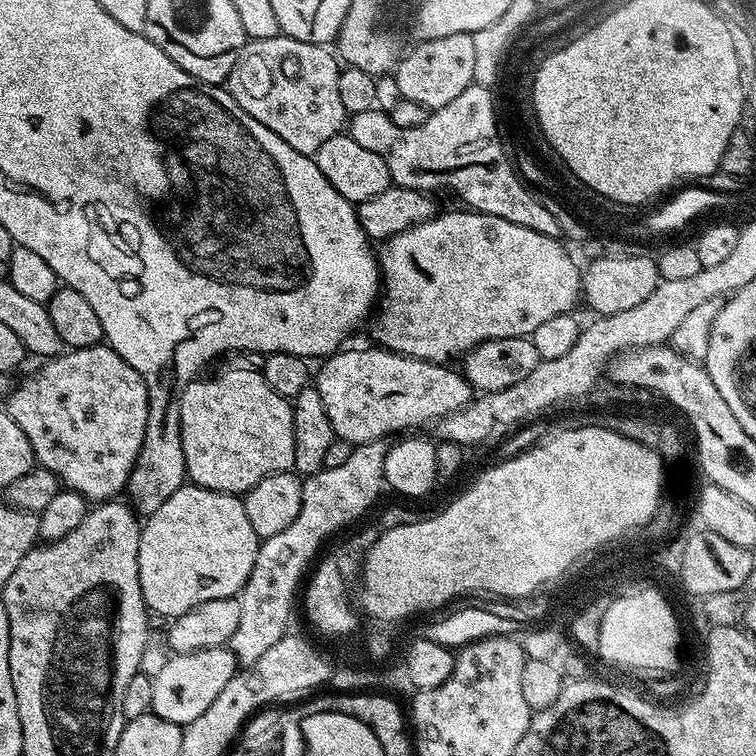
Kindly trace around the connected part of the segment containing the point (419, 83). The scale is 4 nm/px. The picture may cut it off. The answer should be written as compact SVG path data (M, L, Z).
M472 33L446 34L446 38L420 40L417 48L403 53L394 69L401 100L418 102L426 109L441 108L474 82L474 38Z

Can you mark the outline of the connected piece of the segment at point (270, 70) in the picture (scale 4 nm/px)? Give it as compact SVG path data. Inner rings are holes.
M283 34L248 40L230 70L227 90L250 118L274 130L282 142L294 146L302 155L315 157L322 142L341 135L346 128L346 113L338 95L341 65L328 51L327 47L298 42Z

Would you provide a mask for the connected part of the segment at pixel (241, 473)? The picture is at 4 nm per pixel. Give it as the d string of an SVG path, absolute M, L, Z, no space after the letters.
M247 366L232 368L213 380L197 378L182 390L182 454L186 458L186 476L200 488L215 492L243 494L249 492L262 478L286 472L294 462L294 422L292 406L266 382L263 371Z

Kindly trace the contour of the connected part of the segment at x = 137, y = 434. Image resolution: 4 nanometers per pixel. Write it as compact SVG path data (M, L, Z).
M104 342L89 348L73 348L55 358L45 359L41 364L44 365L33 376L26 377L21 384L19 381L13 387L6 401L8 416L14 418L14 422L18 422L18 426L22 430L22 434L26 434L26 438L32 447L32 452L36 455L36 464L52 471L65 489L82 493L90 502L107 502L117 499L128 487L128 479L132 473L132 467L138 458L138 450L142 450L142 438L146 434L148 388L144 385L144 379L138 374L138 370L134 370L134 366L126 363L114 349L108 347L107 343Z

